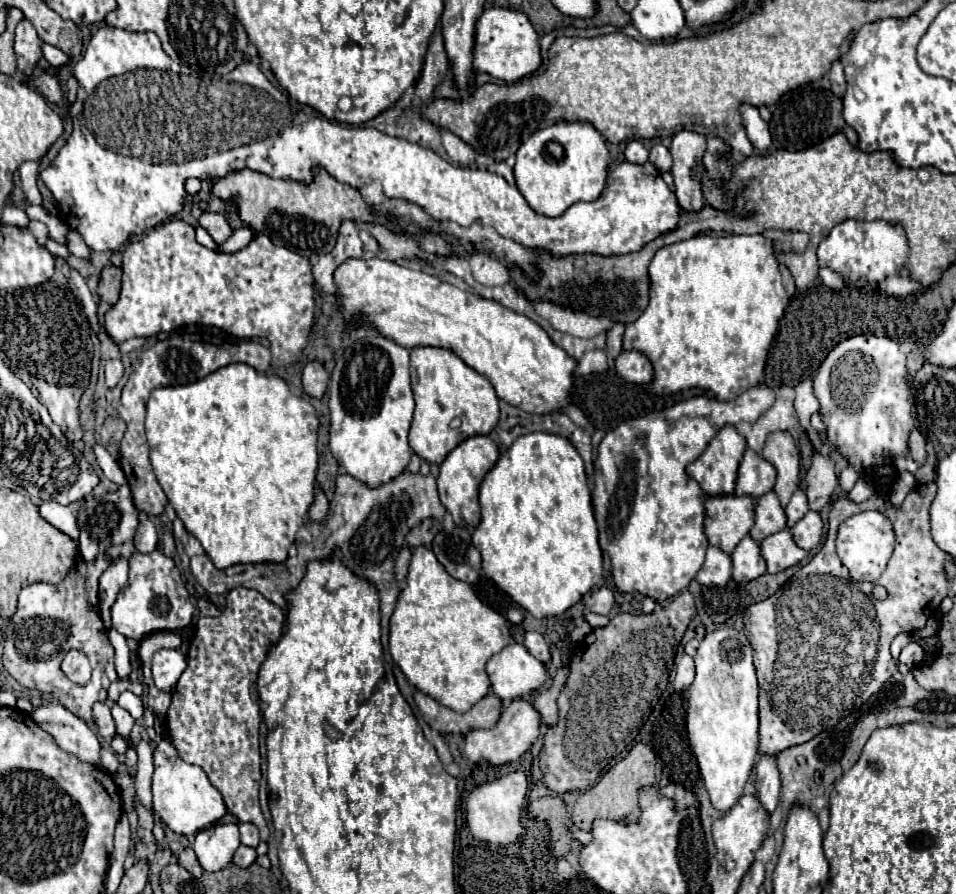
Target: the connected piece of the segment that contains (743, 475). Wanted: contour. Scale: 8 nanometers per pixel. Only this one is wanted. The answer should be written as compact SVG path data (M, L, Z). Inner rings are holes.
M748 448L738 468L736 496L752 496L754 500L758 500L760 496L774 488L774 480L776 480L774 466Z

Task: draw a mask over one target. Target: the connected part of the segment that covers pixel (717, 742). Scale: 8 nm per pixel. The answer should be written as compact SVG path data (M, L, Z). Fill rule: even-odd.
M714 630L710 632L698 648L696 654L696 680L688 694L686 728L690 746L700 766L700 776L716 810L730 810L744 794L744 784L758 754L758 682L752 664L752 648L744 632L738 630Z

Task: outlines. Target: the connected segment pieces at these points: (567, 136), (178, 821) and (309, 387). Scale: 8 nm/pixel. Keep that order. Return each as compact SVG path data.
M560 122L534 132L516 152L514 178L532 210L560 216L576 202L596 200L606 184L610 153L604 136L588 122Z
M160 740L154 746L152 810L176 834L196 834L198 830L220 820L226 814L226 804L200 766L180 760L176 748L168 740Z
M312 360L304 366L304 372L302 372L302 388L308 396L314 396L314 398L322 398L322 394L326 392L328 388L328 372L324 370L322 362L318 360Z

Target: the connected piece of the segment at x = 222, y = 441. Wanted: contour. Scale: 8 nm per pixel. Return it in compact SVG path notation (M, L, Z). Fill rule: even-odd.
M228 364L224 368L218 368L212 372L212 376L206 376L202 380L196 380L196 384L176 384L176 386L164 386L154 388L150 394L150 400L146 404L146 436L150 444L150 462L154 468L154 474L162 486L162 490L168 496L168 502L176 510L178 518L184 522L186 530L196 536L214 562L216 568L224 570L232 564L256 564L256 562L284 562L288 556L288 548L296 540L298 528L306 522L308 508L314 500L314 486L316 486L316 468L318 468L318 452L316 452L316 438L318 438L318 416L314 406L294 396L288 388L288 384L278 376L264 376L258 374L248 364Z

